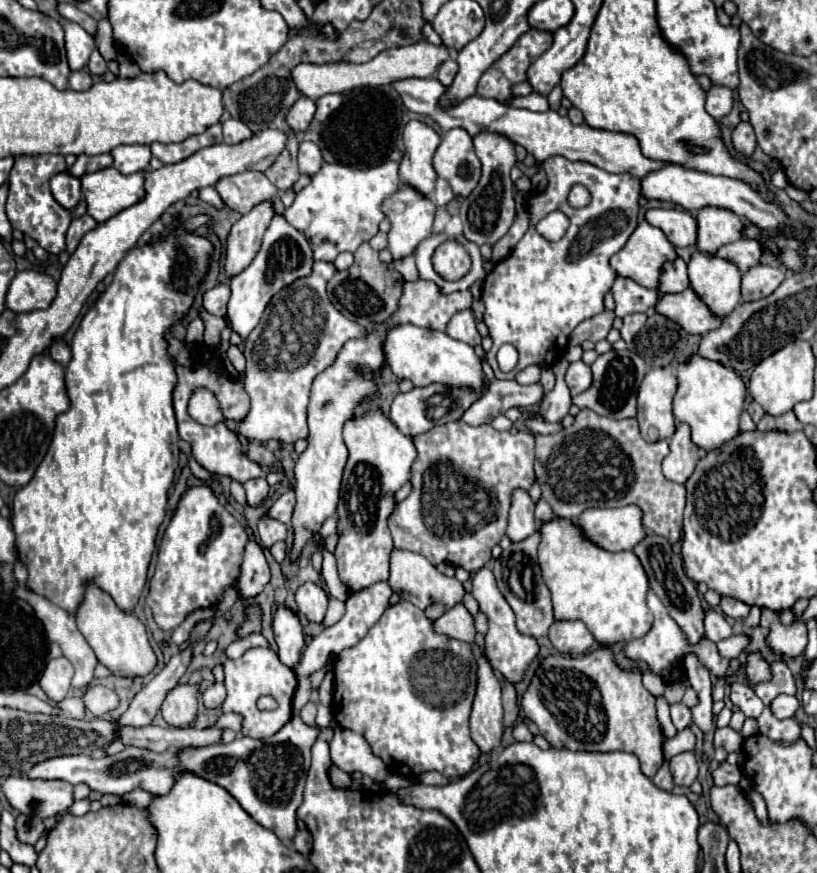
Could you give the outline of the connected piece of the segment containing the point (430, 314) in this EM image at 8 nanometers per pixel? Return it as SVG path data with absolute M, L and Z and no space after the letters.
M417 280L417 282L405 282L401 306L393 314L393 324L405 324L411 322L415 326L423 328L435 328L445 330L449 318L465 308L471 308L473 296L469 290L465 292L453 292L453 294L441 294L439 288L433 282Z

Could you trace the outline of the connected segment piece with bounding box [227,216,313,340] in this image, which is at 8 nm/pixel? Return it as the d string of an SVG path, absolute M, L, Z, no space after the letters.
M273 216L263 236L263 246L259 254L241 274L231 280L231 298L227 304L227 318L231 322L231 328L245 340L245 336L249 336L249 332L259 324L259 318L271 296L289 286L293 280L311 274L311 266L313 250L309 246L309 240L299 230L289 226L283 216Z

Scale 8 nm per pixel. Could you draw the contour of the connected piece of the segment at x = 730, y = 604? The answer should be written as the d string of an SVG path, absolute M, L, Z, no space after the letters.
M723 596L723 598L721 598L719 608L721 608L727 616L731 616L731 618L745 618L745 616L749 614L749 606L747 606L747 604L741 604L741 600L733 600L733 598L729 598L729 596Z

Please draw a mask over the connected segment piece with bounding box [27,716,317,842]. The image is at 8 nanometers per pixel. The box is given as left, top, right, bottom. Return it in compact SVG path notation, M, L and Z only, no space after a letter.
M295 716L267 740L237 738L229 744L213 744L207 748L183 752L167 750L161 754L127 746L123 752L115 756L105 756L101 760L85 754L57 756L35 764L27 776L31 780L65 780L71 784L85 782L91 790L115 796L123 796L127 792L133 792L135 788L141 788L153 798L157 798L173 788L179 772L193 772L195 776L201 776L225 788L257 824L273 830L283 842L289 842L297 832L295 812L303 800L305 776L311 764L311 746L315 740L317 728L307 726L299 716Z

